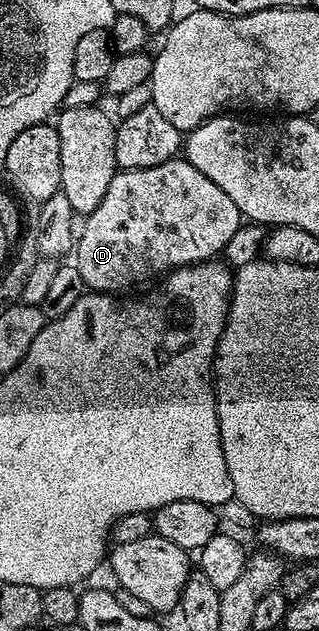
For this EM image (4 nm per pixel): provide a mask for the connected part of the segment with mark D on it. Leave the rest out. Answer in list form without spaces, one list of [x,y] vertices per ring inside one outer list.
[[[175,157],[155,167],[118,170],[112,185],[108,185],[108,193],[100,197],[100,205],[91,209],[83,223],[86,224],[81,224],[76,239],[76,266],[83,284],[91,291],[122,293],[127,290],[125,287],[153,275],[162,277],[176,267],[188,267],[217,256],[214,254],[219,254],[232,241],[236,229],[243,226],[244,217],[216,181],[208,181],[185,157]]]

